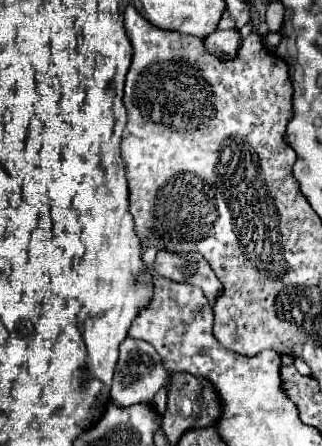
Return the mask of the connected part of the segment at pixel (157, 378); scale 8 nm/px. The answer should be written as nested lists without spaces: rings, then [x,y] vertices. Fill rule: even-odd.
[[[128,336],[120,344],[120,358],[118,358],[118,364],[116,364],[112,392],[110,392],[112,404],[126,408],[126,406],[132,406],[132,404],[152,402],[152,398],[164,386],[164,382],[166,382],[166,370],[162,368],[162,362],[160,362],[160,356],[156,354],[156,350],[148,342]]]

